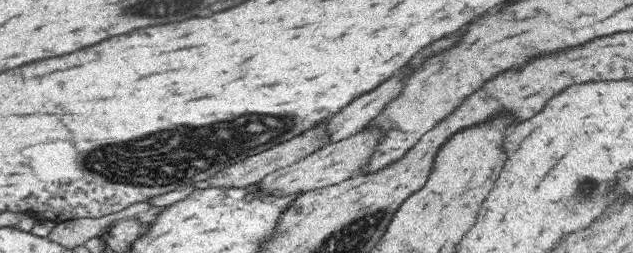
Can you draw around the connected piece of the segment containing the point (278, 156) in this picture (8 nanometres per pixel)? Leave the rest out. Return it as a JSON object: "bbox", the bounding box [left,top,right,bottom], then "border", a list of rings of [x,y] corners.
{"bbox":[206,127,329,189],"border":[[[323,127],[311,129],[309,133],[303,133],[303,135],[295,137],[292,141],[287,141],[287,143],[283,143],[283,145],[277,145],[277,147],[265,151],[265,153],[247,157],[247,159],[238,161],[226,169],[221,169],[221,171],[215,173],[213,177],[206,179],[207,187],[212,187],[213,189],[243,189],[249,187],[249,185],[256,185],[258,181],[261,181],[267,177],[267,175],[303,160],[327,144],[329,144],[329,139],[326,131],[323,131]]]}

